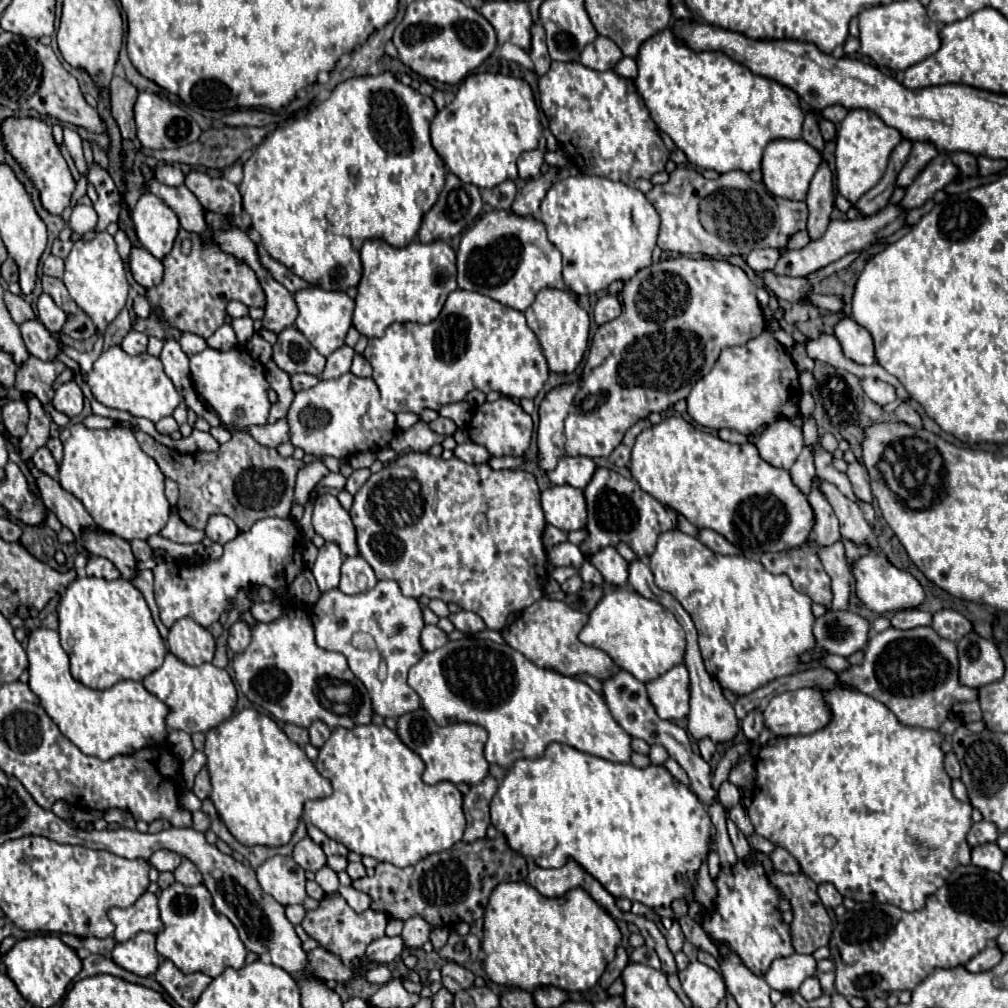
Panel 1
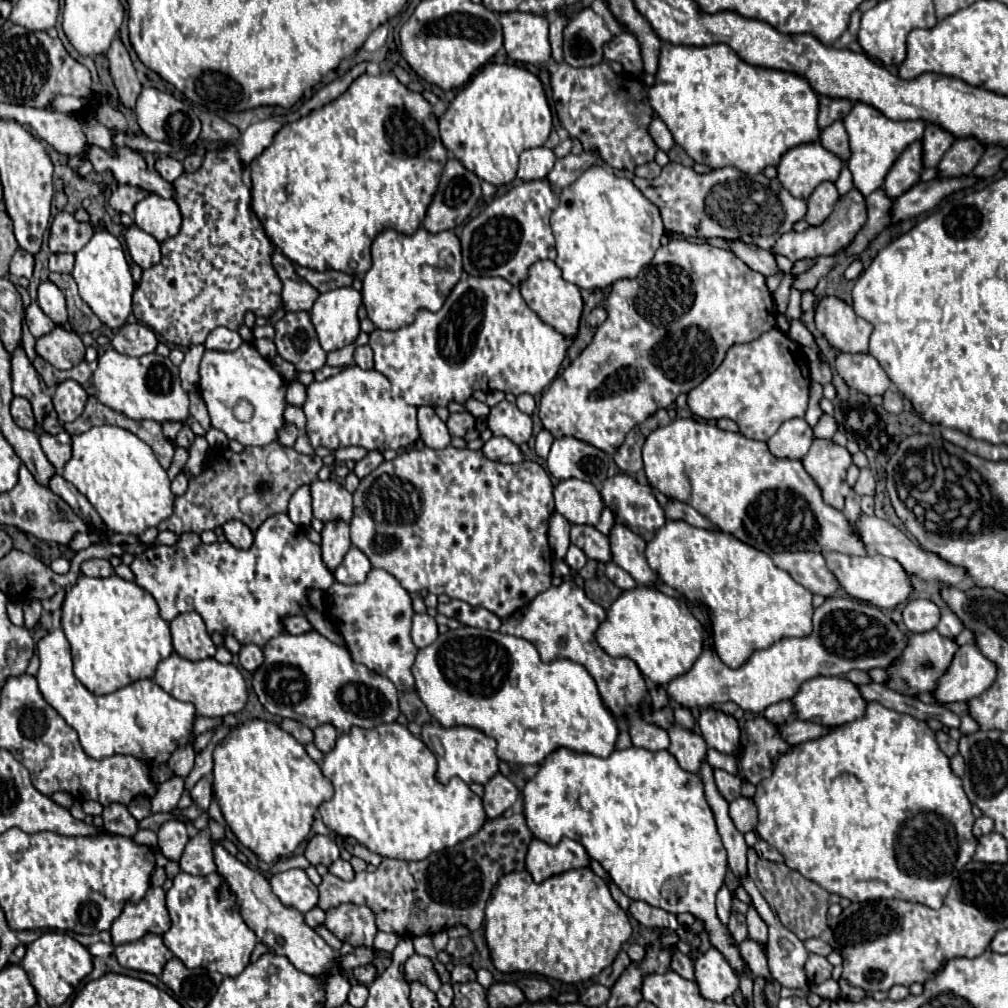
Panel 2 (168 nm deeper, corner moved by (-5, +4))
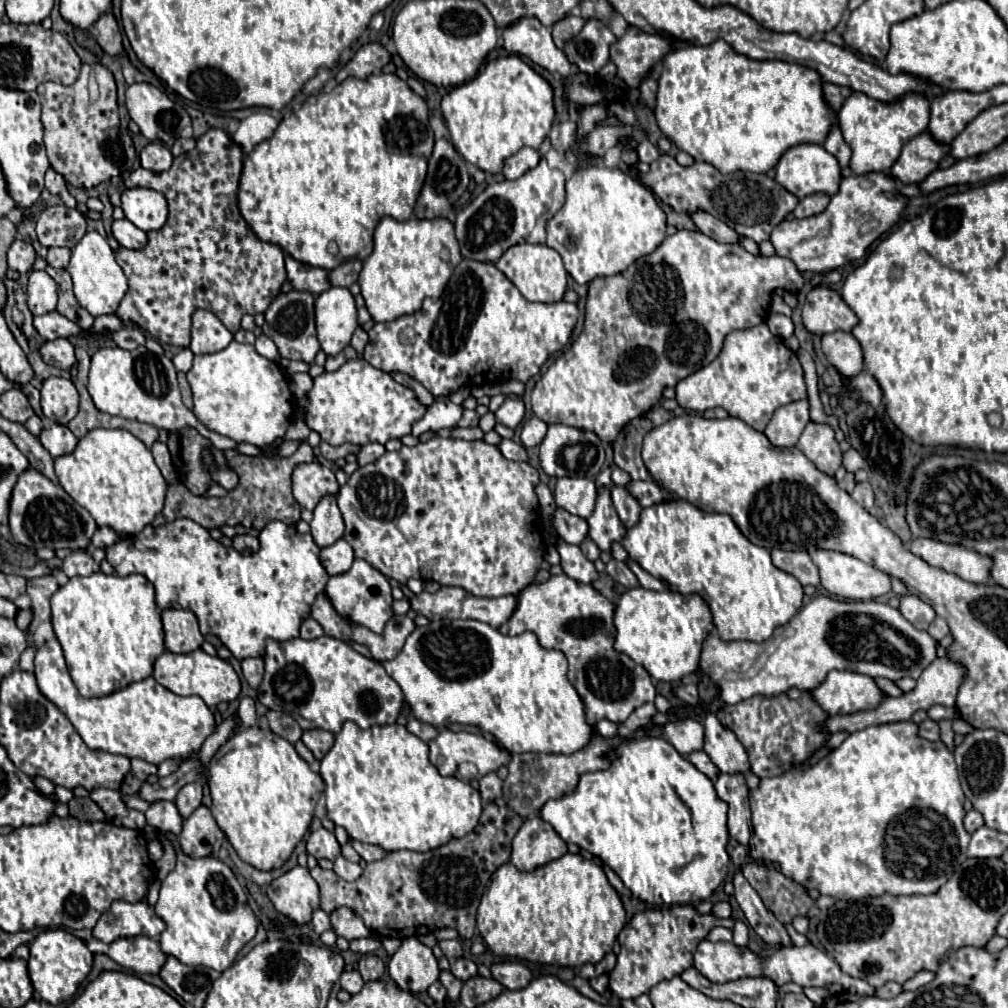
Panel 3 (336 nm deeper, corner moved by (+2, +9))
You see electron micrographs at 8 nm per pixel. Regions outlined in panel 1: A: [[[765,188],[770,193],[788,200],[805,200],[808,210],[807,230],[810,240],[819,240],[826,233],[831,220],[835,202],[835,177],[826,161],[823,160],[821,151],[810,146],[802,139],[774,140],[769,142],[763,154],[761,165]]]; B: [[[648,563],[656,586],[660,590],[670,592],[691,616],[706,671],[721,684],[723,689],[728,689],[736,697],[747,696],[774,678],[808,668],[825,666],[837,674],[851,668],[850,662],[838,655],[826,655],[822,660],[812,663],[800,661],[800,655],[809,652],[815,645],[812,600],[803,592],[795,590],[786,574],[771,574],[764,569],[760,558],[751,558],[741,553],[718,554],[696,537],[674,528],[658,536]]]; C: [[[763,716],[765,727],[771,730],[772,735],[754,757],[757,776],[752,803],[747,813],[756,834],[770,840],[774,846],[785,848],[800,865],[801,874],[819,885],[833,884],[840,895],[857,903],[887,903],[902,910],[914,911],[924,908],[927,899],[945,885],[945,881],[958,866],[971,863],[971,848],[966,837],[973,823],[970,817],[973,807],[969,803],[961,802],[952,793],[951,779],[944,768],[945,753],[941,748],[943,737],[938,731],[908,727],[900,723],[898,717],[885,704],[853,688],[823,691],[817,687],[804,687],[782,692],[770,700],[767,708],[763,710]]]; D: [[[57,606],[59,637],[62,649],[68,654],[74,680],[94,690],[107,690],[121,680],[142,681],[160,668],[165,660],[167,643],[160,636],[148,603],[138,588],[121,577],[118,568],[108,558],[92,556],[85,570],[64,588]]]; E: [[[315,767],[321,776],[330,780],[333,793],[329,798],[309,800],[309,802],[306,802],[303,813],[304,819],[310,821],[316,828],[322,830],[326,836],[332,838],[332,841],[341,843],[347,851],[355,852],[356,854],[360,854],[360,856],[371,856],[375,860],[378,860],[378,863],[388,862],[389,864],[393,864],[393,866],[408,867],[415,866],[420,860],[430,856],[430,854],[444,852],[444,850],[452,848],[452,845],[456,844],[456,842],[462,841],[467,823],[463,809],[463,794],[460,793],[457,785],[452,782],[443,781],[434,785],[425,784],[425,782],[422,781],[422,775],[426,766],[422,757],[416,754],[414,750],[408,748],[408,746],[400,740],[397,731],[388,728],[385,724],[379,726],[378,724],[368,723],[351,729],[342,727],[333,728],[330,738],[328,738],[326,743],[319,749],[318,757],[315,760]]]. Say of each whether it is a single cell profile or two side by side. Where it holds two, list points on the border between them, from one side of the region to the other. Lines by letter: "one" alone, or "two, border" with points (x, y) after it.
A: two, border (823, 160), (809, 181), (805, 199)
B: one
C: two, border (824, 691), (824, 699), (832, 714), (828, 723), (811, 733), (787, 736), (772, 735)
D: two, border (82, 573), (109, 580), (120, 577)
E: one

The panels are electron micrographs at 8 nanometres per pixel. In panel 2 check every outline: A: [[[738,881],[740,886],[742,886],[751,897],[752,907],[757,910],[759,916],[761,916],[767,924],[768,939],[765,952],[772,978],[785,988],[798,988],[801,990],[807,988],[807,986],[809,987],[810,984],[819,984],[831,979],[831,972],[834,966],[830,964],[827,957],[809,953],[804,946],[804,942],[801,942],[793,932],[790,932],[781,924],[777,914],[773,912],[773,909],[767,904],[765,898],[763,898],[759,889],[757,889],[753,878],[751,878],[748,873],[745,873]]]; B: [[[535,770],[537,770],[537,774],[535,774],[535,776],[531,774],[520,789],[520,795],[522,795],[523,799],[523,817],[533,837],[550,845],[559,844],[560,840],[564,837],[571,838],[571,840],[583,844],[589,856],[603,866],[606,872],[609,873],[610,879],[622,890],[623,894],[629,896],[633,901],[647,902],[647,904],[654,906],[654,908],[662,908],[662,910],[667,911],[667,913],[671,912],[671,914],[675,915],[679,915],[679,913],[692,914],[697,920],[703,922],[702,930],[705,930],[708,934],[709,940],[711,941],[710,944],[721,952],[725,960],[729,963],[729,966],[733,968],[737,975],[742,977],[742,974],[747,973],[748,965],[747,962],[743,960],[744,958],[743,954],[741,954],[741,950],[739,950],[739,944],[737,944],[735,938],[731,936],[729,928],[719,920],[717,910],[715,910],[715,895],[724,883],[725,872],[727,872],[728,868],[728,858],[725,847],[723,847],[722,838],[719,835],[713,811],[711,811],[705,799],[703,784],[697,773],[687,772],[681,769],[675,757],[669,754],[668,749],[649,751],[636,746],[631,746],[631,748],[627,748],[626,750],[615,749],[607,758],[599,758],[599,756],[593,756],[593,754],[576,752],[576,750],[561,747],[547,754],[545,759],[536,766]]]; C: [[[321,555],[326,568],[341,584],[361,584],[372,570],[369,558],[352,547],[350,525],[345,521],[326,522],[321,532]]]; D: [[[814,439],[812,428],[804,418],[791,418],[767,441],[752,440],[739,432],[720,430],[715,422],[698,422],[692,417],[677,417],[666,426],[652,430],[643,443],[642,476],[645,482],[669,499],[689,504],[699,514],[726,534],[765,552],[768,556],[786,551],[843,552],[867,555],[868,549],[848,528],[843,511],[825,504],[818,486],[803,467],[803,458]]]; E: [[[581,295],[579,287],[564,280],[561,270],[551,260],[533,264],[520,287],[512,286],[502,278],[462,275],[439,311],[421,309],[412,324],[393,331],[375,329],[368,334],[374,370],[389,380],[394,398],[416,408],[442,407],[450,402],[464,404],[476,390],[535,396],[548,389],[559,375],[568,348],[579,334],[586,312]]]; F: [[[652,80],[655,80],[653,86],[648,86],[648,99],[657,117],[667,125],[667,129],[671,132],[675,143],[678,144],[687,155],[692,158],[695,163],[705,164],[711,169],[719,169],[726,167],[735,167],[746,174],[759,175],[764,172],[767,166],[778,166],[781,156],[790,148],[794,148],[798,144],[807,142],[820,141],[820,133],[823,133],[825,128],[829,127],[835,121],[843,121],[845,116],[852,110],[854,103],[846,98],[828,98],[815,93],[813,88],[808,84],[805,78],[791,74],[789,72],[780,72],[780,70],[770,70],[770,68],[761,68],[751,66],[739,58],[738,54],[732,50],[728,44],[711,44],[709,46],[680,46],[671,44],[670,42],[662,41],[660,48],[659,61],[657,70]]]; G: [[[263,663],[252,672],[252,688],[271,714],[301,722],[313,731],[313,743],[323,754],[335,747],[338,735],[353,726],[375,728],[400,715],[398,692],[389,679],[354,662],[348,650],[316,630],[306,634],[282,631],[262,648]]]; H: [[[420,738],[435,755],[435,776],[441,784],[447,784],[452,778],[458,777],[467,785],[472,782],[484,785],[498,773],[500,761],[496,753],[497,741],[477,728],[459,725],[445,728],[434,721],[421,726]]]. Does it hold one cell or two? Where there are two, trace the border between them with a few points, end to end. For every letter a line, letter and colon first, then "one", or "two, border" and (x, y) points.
A: two, border (809, 953), (804, 963), (804, 972), (810, 983)
B: one
C: two, border (352, 547), (335, 568), (334, 573)
D: two, border (766, 441), (768, 449), (777, 457), (801, 461)
E: two, border (519, 287), (520, 295), (526, 305), (540, 319), (571, 341)
F: two, border (818, 95), (816, 124), (820, 132)
G: two, border (311, 730), (322, 723), (330, 723), (338, 734)
H: one

